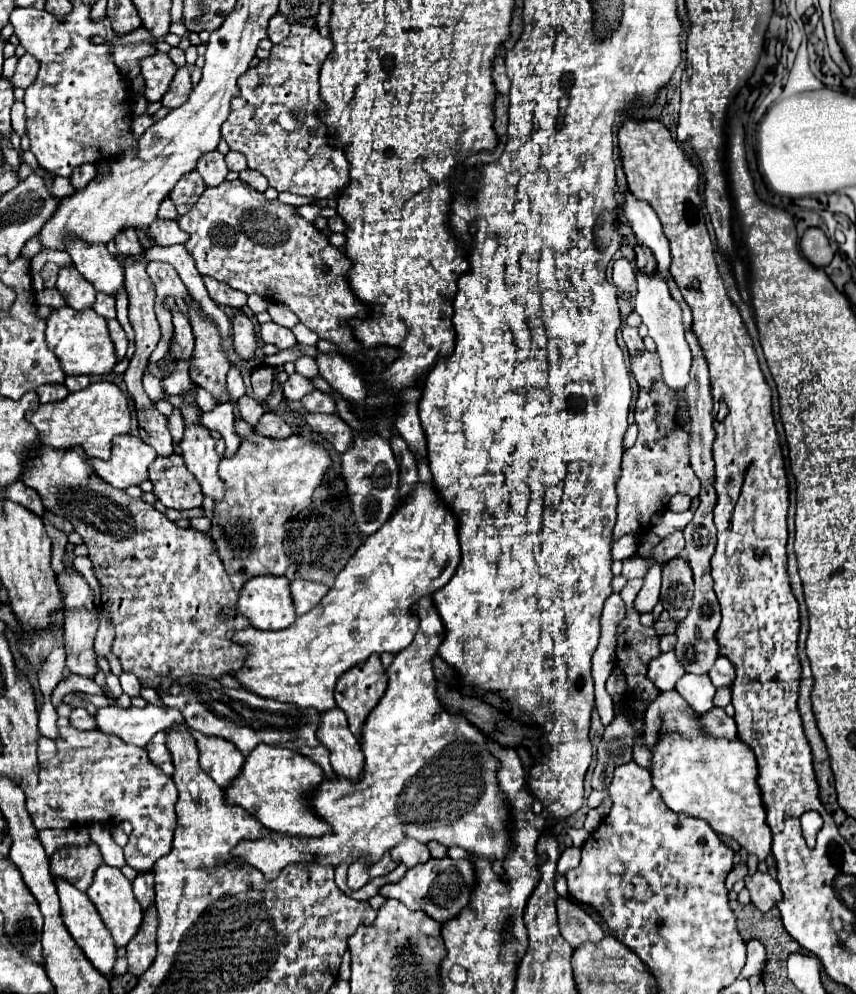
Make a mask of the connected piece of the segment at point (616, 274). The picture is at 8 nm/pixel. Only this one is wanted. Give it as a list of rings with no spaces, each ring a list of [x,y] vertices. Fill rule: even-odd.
[[[618,258],[614,262],[612,268],[612,280],[616,284],[616,288],[620,288],[622,292],[634,292],[636,290],[636,278],[634,278],[634,268],[628,260]]]

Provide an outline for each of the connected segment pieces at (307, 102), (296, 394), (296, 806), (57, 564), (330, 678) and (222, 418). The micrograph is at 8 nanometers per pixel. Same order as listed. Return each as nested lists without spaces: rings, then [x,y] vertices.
[[[292,26],[290,34],[284,42],[274,44],[270,50],[270,56],[266,60],[260,60],[256,68],[250,68],[238,82],[240,96],[232,100],[232,112],[228,120],[222,124],[222,138],[228,142],[230,150],[242,152],[248,160],[250,170],[258,170],[264,174],[272,188],[278,192],[292,192],[306,198],[322,200],[334,192],[342,192],[344,186],[348,186],[348,162],[344,158],[344,150],[340,146],[334,146],[330,142],[330,132],[324,120],[320,118],[318,108],[322,108],[322,98],[318,94],[318,72],[324,60],[332,54],[332,40],[324,38],[318,28],[304,28],[304,26]]]
[[[292,374],[292,376],[288,378],[288,382],[282,386],[282,390],[284,390],[284,396],[286,396],[288,402],[300,402],[306,394],[310,394],[310,392],[314,390],[314,386],[312,386],[312,382],[306,380],[304,376]]]
[[[258,744],[256,750],[246,758],[244,762],[244,774],[228,786],[226,800],[230,804],[238,804],[250,814],[254,814],[266,828],[290,836],[324,836],[332,832],[332,826],[322,820],[310,804],[312,790],[316,790],[324,780],[324,772],[320,766],[316,766],[308,756],[302,756],[294,752],[290,756],[290,750],[286,748],[274,748],[268,744]]]
[[[46,522],[46,532],[48,532],[50,540],[52,540],[52,570],[58,576],[60,570],[66,568],[66,564],[64,564],[64,548],[68,544],[68,538],[66,538],[64,532],[60,532],[58,528],[50,526],[48,522]]]
[[[416,482],[414,490],[404,498],[388,522],[378,532],[368,536],[366,542],[350,556],[348,564],[340,570],[334,586],[326,594],[324,602],[318,604],[318,608],[298,616],[296,622],[286,630],[264,632],[248,626],[236,632],[234,640],[248,646],[248,658],[236,678],[246,690],[264,698],[292,702],[298,706],[314,706],[316,710],[336,708],[334,684],[342,672],[354,664],[364,662],[370,654],[398,654],[412,642],[420,624],[418,616],[412,614],[414,604],[422,598],[422,590],[438,590],[452,578],[460,564],[458,554],[460,546],[456,514],[442,502],[438,490],[432,484]]]
[[[230,394],[228,402],[218,404],[212,412],[200,416],[202,426],[206,426],[210,430],[218,430],[222,434],[222,438],[226,440],[224,456],[232,456],[240,446],[240,436],[234,430],[234,404],[236,402],[238,400],[232,400],[232,394]]]

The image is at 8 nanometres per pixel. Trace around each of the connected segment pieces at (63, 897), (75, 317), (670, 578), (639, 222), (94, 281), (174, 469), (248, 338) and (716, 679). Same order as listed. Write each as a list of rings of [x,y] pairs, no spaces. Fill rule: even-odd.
[[[56,880],[56,888],[58,888],[58,896],[60,896],[60,910],[62,910],[62,920],[70,932],[70,936],[74,938],[74,942],[82,948],[82,952],[86,954],[86,958],[92,962],[92,966],[104,974],[106,978],[112,974],[112,966],[116,962],[116,944],[112,942],[112,936],[108,934],[108,928],[104,926],[100,914],[96,914],[96,908],[92,906],[90,898],[76,890],[70,882],[66,880]]]
[[[64,306],[60,310],[52,310],[46,326],[46,344],[60,360],[60,366],[66,376],[70,374],[108,374],[116,366],[116,350],[112,346],[112,340],[108,336],[106,320],[98,316],[94,310],[84,310],[84,314],[72,310],[70,306]]]
[[[672,558],[668,564],[662,566],[660,598],[664,610],[670,614],[674,622],[682,622],[690,612],[692,592],[694,592],[694,580],[688,560]]]
[[[630,192],[624,198],[622,210],[624,210],[628,222],[632,224],[638,244],[652,250],[652,254],[656,258],[656,266],[658,266],[658,276],[666,282],[670,276],[670,264],[672,264],[670,242],[662,232],[662,224],[658,220],[656,212],[648,206],[648,202],[638,200]]]
[[[72,242],[68,254],[78,272],[96,288],[96,292],[116,296],[124,286],[124,268],[104,244],[84,246],[84,242]]]
[[[182,454],[158,456],[150,466],[154,494],[166,508],[190,510],[202,506],[204,494],[194,474],[186,470]]]
[[[236,314],[232,318],[232,332],[234,332],[234,350],[240,358],[252,358],[258,344],[256,344],[256,332],[248,316]]]
[[[718,656],[718,660],[714,662],[714,668],[708,672],[708,676],[716,688],[732,686],[732,682],[736,678],[736,670],[734,670],[734,664],[726,656]]]

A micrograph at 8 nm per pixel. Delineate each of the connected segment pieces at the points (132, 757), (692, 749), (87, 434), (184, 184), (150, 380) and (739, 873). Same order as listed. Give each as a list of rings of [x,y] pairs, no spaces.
[[[66,726],[66,728],[60,728],[56,744],[58,744],[58,754],[50,762],[40,764],[38,786],[34,790],[29,790],[27,780],[21,784],[26,792],[26,808],[34,826],[38,830],[40,828],[78,828],[78,826],[86,828],[94,822],[120,824],[124,820],[130,820],[133,831],[123,848],[125,860],[136,872],[152,870],[156,860],[166,856],[172,848],[172,836],[176,828],[174,804],[178,800],[176,784],[156,764],[150,762],[148,752],[144,748],[130,746],[120,738],[108,736],[100,730],[76,730],[72,726]]]
[[[672,712],[664,714],[664,724],[660,730],[664,736],[658,738],[656,748],[652,750],[652,784],[660,792],[662,800],[672,812],[686,814],[692,818],[706,820],[718,834],[732,836],[748,854],[754,854],[758,860],[766,860],[770,854],[772,832],[766,824],[766,808],[762,804],[762,792],[758,788],[758,764],[750,748],[746,748],[740,740],[724,740],[724,738],[706,738],[700,736],[702,728],[698,724],[698,714]]]
[[[96,382],[80,392],[68,394],[64,400],[40,404],[40,408],[28,412],[26,418],[38,430],[46,446],[60,448],[60,450],[82,446],[88,456],[96,456],[102,460],[110,458],[112,438],[116,434],[128,434],[132,424],[126,396],[116,384],[110,382]]]
[[[196,170],[184,174],[176,182],[174,190],[170,192],[170,198],[174,200],[178,214],[186,214],[198,202],[198,198],[202,196],[204,188],[206,186],[204,186],[204,182],[202,182],[202,178],[200,178],[200,174]]]
[[[150,372],[144,374],[144,390],[146,390],[146,394],[148,394],[148,398],[152,402],[160,402],[160,400],[168,400],[170,398],[170,394],[162,386],[162,380],[154,378]]]
[[[740,862],[738,866],[734,866],[732,868],[732,872],[728,874],[728,878],[726,878],[726,888],[728,890],[732,890],[732,886],[738,882],[738,880],[742,880],[746,876],[746,864],[744,862]]]

